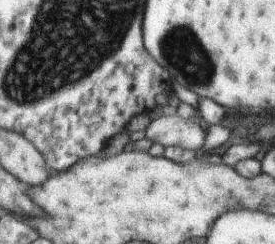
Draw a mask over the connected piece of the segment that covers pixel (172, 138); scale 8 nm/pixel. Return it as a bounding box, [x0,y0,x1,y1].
[145,115,207,155]

